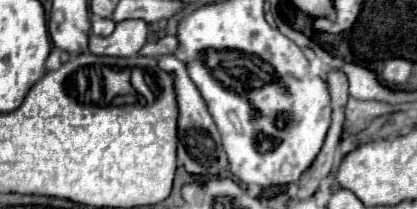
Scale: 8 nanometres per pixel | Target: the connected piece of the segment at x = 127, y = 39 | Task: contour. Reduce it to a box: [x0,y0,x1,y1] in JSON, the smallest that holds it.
[90,19,148,57]

